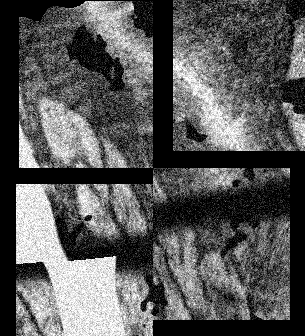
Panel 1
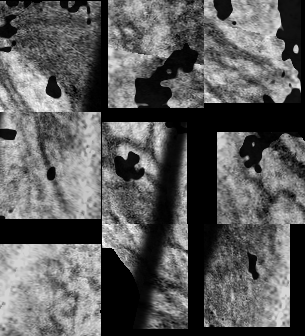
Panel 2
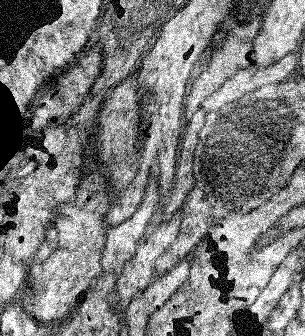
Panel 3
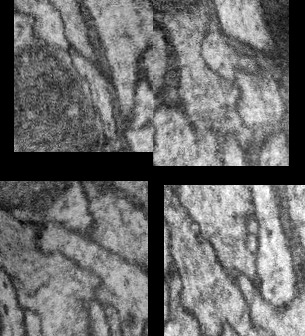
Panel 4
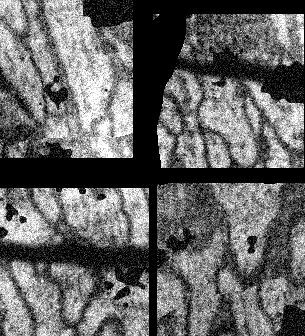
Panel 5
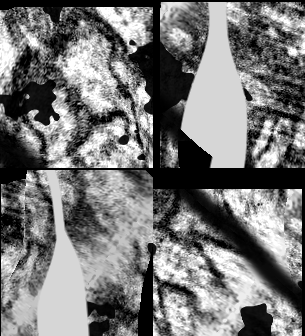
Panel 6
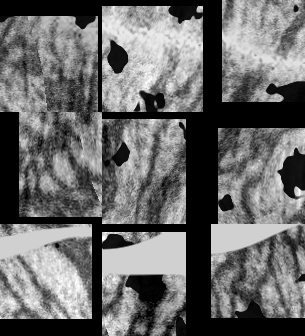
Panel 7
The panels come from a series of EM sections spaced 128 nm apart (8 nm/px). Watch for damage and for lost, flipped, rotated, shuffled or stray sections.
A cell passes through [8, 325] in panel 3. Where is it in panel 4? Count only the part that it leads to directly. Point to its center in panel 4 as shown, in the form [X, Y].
[275, 263]

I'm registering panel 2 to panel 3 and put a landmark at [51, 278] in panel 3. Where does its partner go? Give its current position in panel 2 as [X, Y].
[145, 65]

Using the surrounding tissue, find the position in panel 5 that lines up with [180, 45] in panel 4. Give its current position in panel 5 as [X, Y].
[246, 315]

